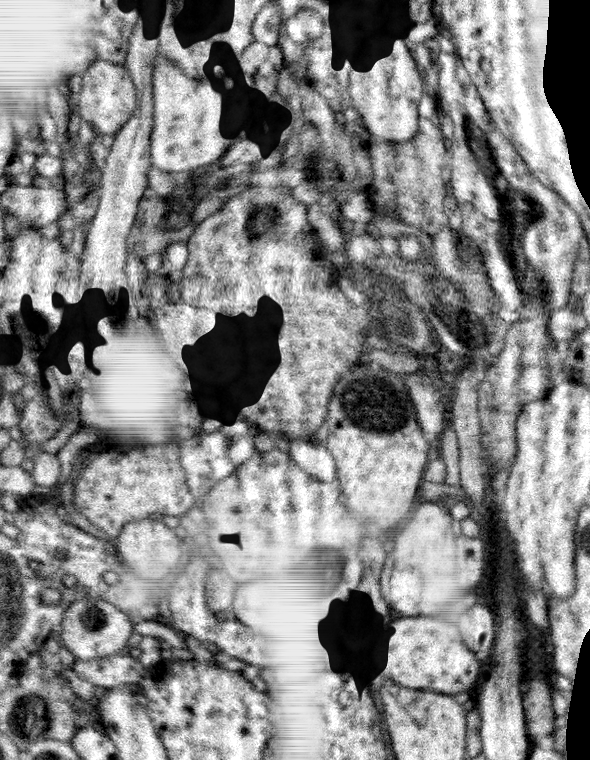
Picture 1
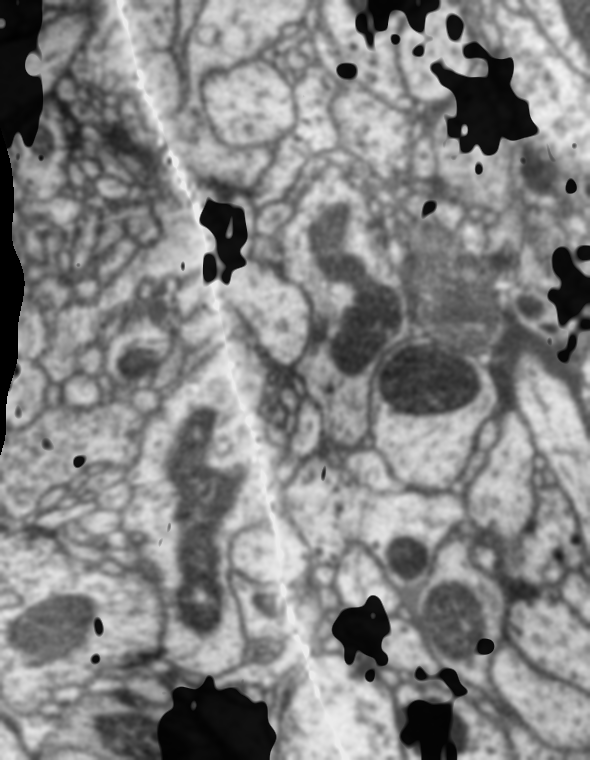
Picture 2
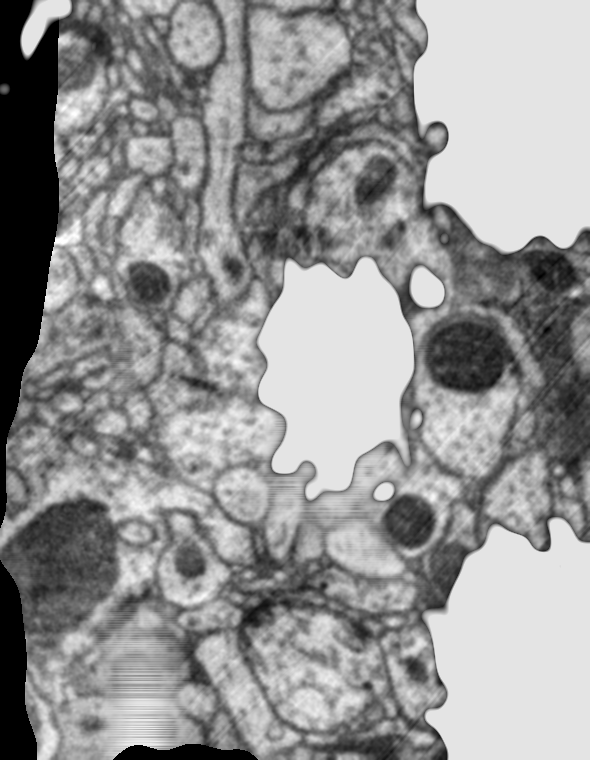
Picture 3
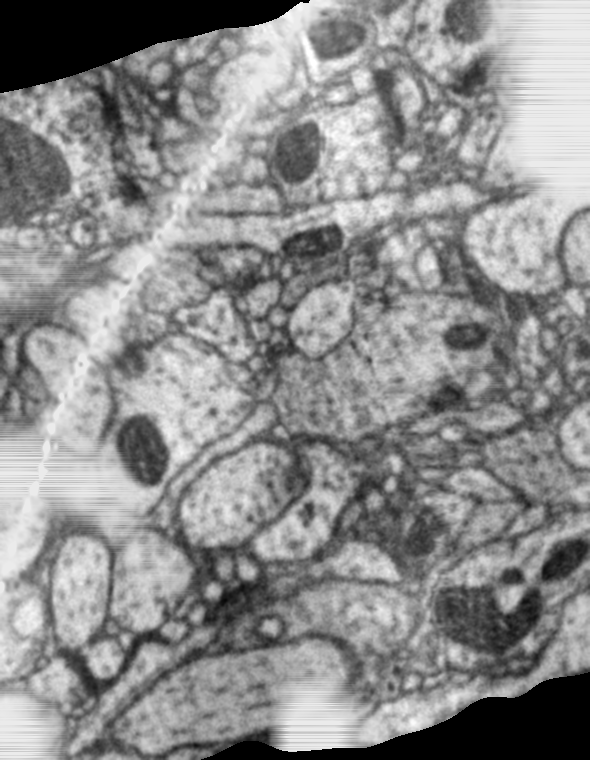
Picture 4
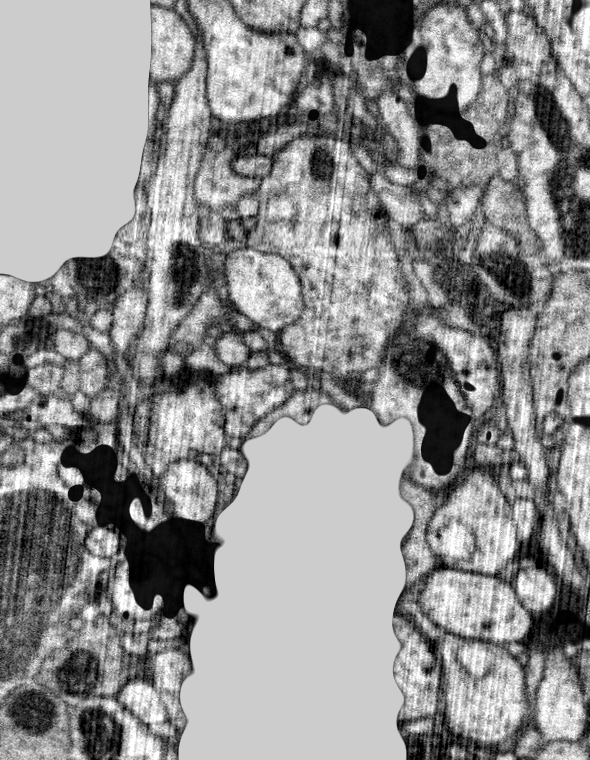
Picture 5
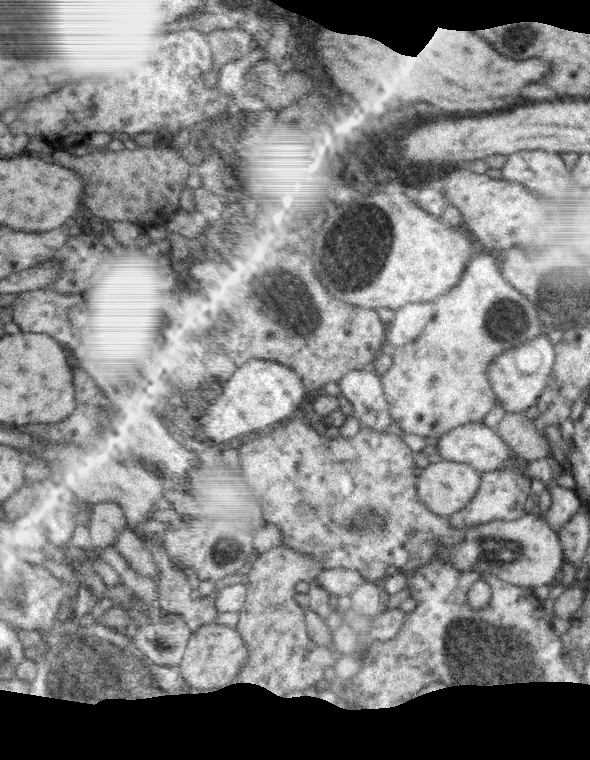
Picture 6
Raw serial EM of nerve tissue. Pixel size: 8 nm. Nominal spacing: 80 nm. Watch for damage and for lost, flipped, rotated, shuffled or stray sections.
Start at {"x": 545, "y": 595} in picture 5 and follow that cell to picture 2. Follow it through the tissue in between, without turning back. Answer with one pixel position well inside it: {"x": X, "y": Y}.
{"x": 580, "y": 593}

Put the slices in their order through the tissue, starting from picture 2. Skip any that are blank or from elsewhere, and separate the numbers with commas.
2, 6, 3, 1, 5, 4

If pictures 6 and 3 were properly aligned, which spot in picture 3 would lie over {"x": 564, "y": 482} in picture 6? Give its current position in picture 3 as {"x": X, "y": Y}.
{"x": 269, "y": 598}

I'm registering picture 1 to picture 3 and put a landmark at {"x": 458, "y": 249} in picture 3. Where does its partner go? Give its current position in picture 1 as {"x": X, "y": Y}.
{"x": 357, "y": 291}

